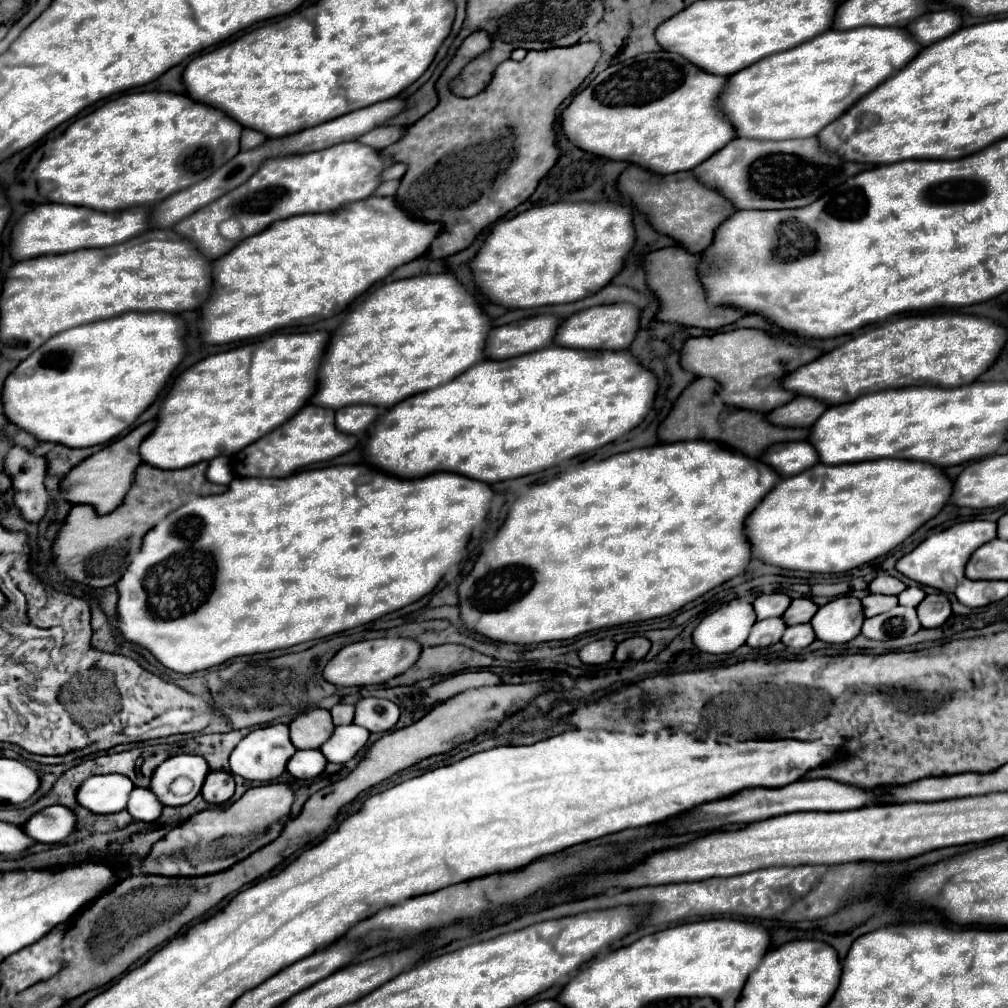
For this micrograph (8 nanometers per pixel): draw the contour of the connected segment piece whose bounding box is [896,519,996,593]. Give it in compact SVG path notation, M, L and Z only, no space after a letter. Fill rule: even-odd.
M982 519L962 521L962 523L952 525L946 531L934 533L928 539L924 539L914 551L910 551L902 559L898 559L896 569L920 585L928 585L928 587L934 587L938 591L950 593L956 587L956 583L964 579L964 567L966 567L970 555L980 545L992 541L994 537L996 537L996 523L994 521L982 521Z

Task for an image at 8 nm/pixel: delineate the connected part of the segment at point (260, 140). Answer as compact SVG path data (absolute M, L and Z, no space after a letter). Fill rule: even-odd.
M244 129L242 131L242 139L240 139L240 145L242 145L242 151L250 151L250 149L256 149L260 145L266 143L266 137L262 133L256 133L256 131L250 131L250 129Z

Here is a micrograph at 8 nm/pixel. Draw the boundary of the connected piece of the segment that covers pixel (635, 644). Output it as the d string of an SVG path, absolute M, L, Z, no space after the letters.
M630 637L616 647L614 659L616 661L628 661L628 659L640 661L646 657L648 651L650 651L650 641L646 637Z

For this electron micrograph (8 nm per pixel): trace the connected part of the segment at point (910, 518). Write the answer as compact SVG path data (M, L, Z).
M900 459L846 463L836 467L816 463L812 469L806 469L796 477L778 481L746 517L744 533L754 557L766 565L808 573L842 573L886 555L910 537L948 503L948 493L952 493L952 481L942 473L942 469L928 463Z

